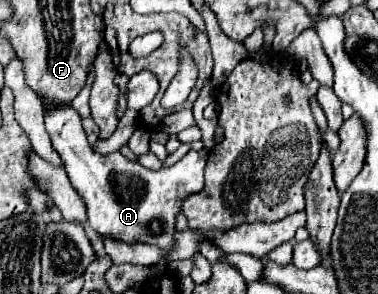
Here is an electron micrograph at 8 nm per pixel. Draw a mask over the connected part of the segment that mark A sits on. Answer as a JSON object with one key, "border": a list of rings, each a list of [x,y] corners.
{"border":[[[44,98],[40,100],[44,106],[46,132],[50,134],[52,146],[66,166],[70,184],[88,208],[88,224],[98,234],[114,236],[124,242],[154,244],[162,250],[174,248],[176,216],[182,210],[186,196],[204,188],[204,166],[208,152],[190,150],[180,162],[160,170],[148,170],[120,152],[102,156],[88,144],[80,114],[72,108],[72,104],[50,104]]]}

